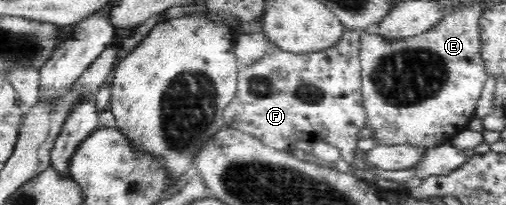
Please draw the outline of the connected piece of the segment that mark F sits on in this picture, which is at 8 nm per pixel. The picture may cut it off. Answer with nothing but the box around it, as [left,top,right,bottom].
[224,30,377,184]

